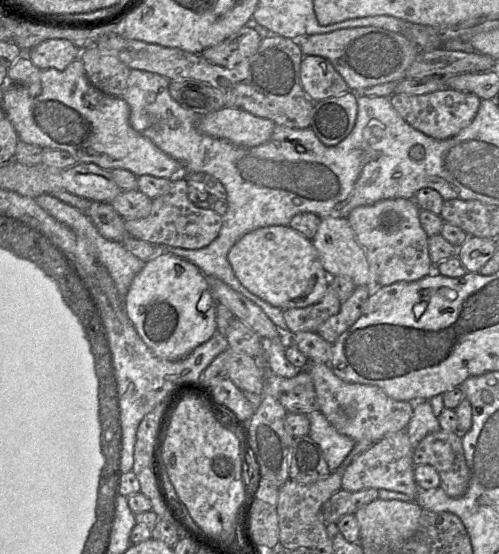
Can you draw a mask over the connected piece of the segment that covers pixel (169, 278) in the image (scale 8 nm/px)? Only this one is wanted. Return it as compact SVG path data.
M172 253L145 262L124 300L127 315L139 336L155 355L166 360L181 359L212 337L217 330L217 303L201 270Z

